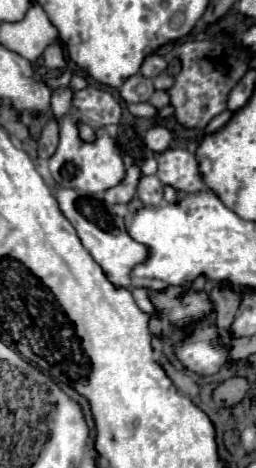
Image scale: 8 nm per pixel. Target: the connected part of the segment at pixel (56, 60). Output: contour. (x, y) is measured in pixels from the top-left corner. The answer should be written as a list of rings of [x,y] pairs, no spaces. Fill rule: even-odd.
[[[58,41],[46,47],[44,63],[46,63],[46,67],[52,67],[52,69],[64,67],[64,51],[62,51],[62,45]]]

